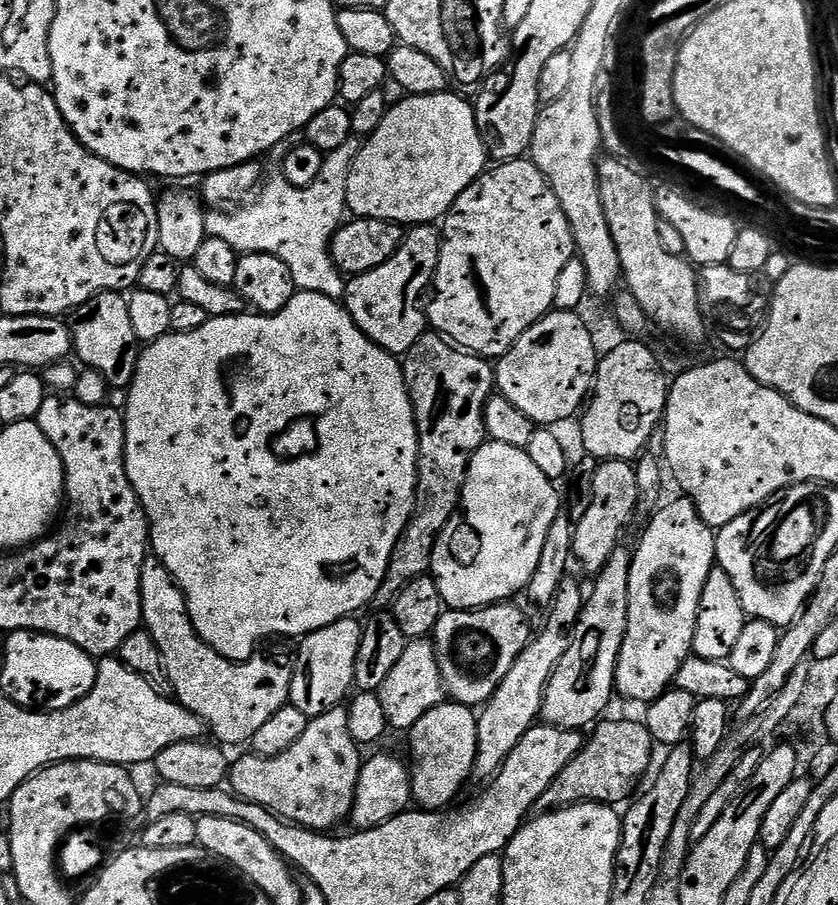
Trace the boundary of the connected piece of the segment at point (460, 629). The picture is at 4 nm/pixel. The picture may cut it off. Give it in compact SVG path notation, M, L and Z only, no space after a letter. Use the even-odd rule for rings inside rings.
M516 602L471 610L446 610L442 618L438 618L434 633L434 647L445 693L458 704L487 704L528 643L528 620Z

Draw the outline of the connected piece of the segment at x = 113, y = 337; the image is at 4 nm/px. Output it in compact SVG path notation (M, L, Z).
M100 292L77 308L71 321L74 356L85 369L100 372L109 388L126 388L132 384L142 345L130 326L127 299L118 292Z

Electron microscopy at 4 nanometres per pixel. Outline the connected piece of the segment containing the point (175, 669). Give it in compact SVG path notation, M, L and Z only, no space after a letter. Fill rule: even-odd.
M149 558L142 566L140 606L143 627L154 638L154 642L158 642L158 650L162 654L164 669L168 671L168 680L172 684L176 703L193 712L205 729L217 736L215 739L221 745L247 745L254 738L254 734L258 734L258 729L268 721L270 714L289 703L292 668L289 665L275 664L272 660L263 660L263 655L260 654L250 660L237 662L227 660L222 654L215 652L194 630L192 620L188 617L188 599L184 597L184 591L158 559Z

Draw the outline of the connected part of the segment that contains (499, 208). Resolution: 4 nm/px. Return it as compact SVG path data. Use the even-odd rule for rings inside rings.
M521 158L518 160L506 160L489 167L484 175L479 176L470 186L466 186L466 190L462 190L462 194L458 194L454 206L448 211L448 215L443 217L443 224L444 228L442 227L442 239L440 242L440 261L436 267L434 291L431 293L431 296L433 295L432 301L430 296L426 304L427 323L431 327L433 324L436 327L433 329L439 335L447 338L456 347L463 348L465 352L475 352L476 355L485 358L505 356L516 345L518 338L522 338L522 334L526 330L530 330L530 326L534 326L540 319L553 311L554 286L558 282L559 276L562 275L562 269L566 267L566 262L570 262L574 258L570 222L566 218L566 214L562 214L562 206L558 202L554 190L549 186L548 180L542 174L542 170L538 170L538 166L532 163L531 159Z

